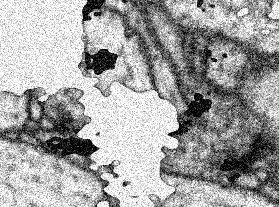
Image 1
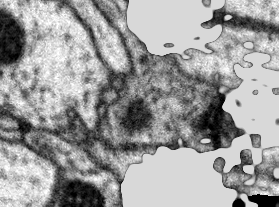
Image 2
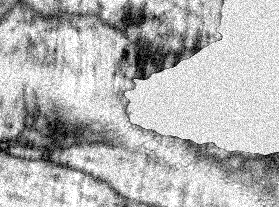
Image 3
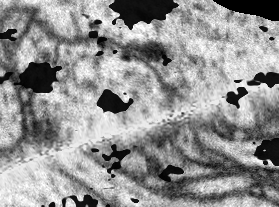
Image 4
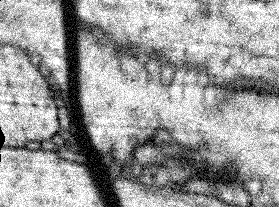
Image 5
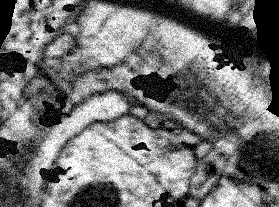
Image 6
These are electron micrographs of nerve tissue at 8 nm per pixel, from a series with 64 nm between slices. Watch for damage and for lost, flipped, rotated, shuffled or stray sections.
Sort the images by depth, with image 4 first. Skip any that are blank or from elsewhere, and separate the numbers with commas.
4, 3, 5, 1, 2, 6

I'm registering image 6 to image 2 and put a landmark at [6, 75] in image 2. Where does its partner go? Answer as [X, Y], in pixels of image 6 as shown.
[128, 198]

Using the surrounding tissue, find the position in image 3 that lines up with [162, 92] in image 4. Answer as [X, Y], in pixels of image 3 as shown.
[138, 67]

